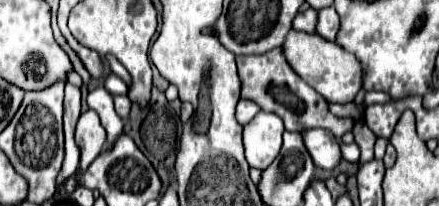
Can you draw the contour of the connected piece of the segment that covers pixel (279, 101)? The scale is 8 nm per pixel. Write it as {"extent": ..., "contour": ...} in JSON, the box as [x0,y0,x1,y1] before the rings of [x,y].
{"extent":[237,48,355,138],"contour":[[[275,48],[267,54],[259,56],[237,56],[237,70],[241,80],[241,98],[253,100],[261,110],[277,114],[285,130],[289,132],[305,132],[311,128],[331,130],[337,138],[351,132],[355,122],[351,118],[337,118],[329,112],[329,102],[319,96],[307,82],[301,80],[299,74],[293,74],[291,66],[285,62],[281,48]]]}

